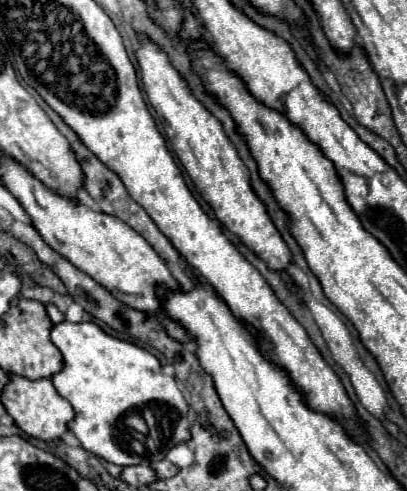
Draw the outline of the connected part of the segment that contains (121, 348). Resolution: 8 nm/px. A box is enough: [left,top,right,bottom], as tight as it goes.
[51,322,191,466]

